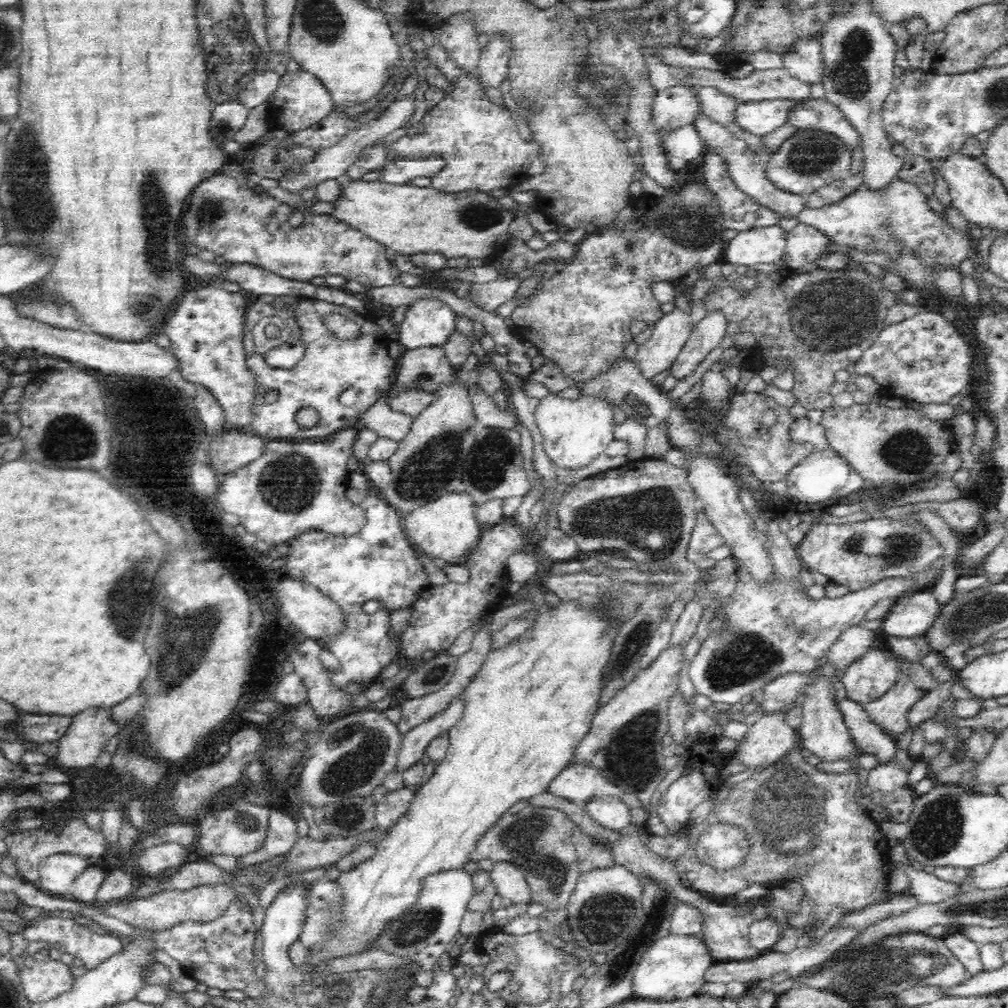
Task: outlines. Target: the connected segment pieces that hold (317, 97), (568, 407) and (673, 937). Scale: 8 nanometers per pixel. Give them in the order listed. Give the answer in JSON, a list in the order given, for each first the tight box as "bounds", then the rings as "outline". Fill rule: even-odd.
[{"bounds":[265,69,333,132],"outline":[[[300,69],[298,72],[286,72],[279,76],[279,84],[274,93],[268,98],[268,110],[265,124],[271,123],[271,128],[284,128],[284,132],[296,132],[316,122],[327,114],[332,108],[333,96],[324,87],[322,79],[308,70]]]},{"bounds":[535,395,612,470],"outline":[[[548,395],[540,399],[535,408],[535,421],[539,426],[542,442],[540,448],[546,459],[557,467],[580,470],[602,455],[612,440],[612,412],[603,398],[593,395],[578,399],[562,399]]]},{"bounds":[633,932,714,1001],"outline":[[[670,932],[656,937],[642,953],[633,975],[635,997],[672,1001],[701,994],[705,984],[702,976],[714,962],[702,934],[676,934]]]}]

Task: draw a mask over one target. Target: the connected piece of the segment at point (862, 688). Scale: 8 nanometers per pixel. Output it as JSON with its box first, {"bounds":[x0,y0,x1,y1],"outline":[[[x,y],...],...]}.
{"bounds":[841,650,900,705],"outline":[[[870,650],[852,661],[841,674],[846,697],[861,705],[880,698],[898,680],[900,661],[889,650]]]}

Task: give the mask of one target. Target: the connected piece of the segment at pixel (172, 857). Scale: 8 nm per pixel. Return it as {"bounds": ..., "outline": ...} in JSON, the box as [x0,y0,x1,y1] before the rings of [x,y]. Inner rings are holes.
{"bounds":[136,840,190,876],"outline":[[[166,840],[166,842],[145,847],[136,860],[138,868],[151,876],[164,873],[171,867],[180,868],[188,862],[188,856],[190,856],[186,847],[188,846],[178,840]]]}

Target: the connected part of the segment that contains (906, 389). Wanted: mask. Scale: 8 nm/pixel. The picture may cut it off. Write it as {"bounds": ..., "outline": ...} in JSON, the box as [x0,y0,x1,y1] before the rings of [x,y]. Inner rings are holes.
{"bounds":[855,308,972,402],"outline":[[[924,308],[910,318],[887,324],[880,334],[855,362],[855,372],[869,374],[878,384],[892,388],[887,395],[903,397],[919,402],[945,402],[950,397],[964,391],[969,385],[969,372],[972,366],[972,347],[960,331],[959,322],[946,320],[941,312]]]}

